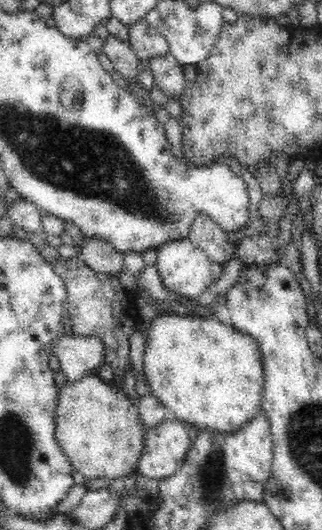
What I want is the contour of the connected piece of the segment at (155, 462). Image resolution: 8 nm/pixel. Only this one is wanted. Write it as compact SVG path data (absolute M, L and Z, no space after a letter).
M172 417L150 427L138 474L159 480L175 473L191 446L188 433L185 423Z

